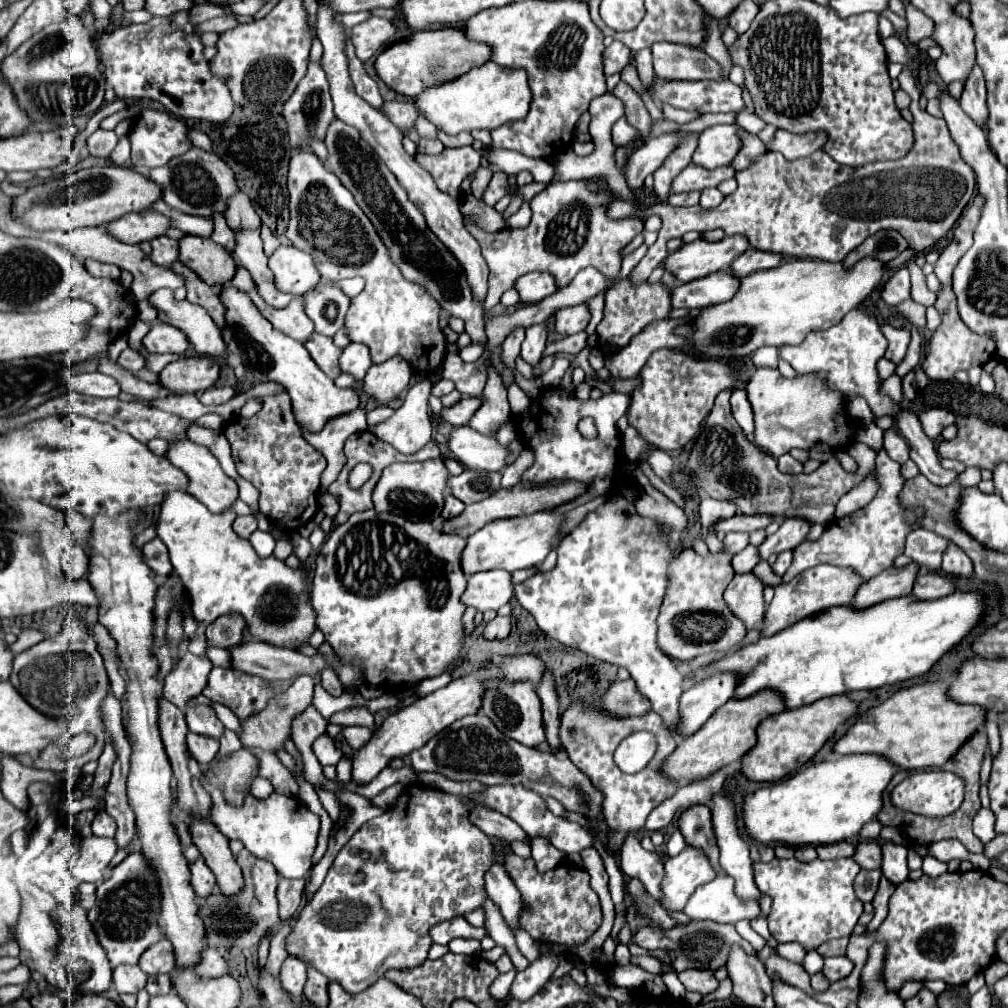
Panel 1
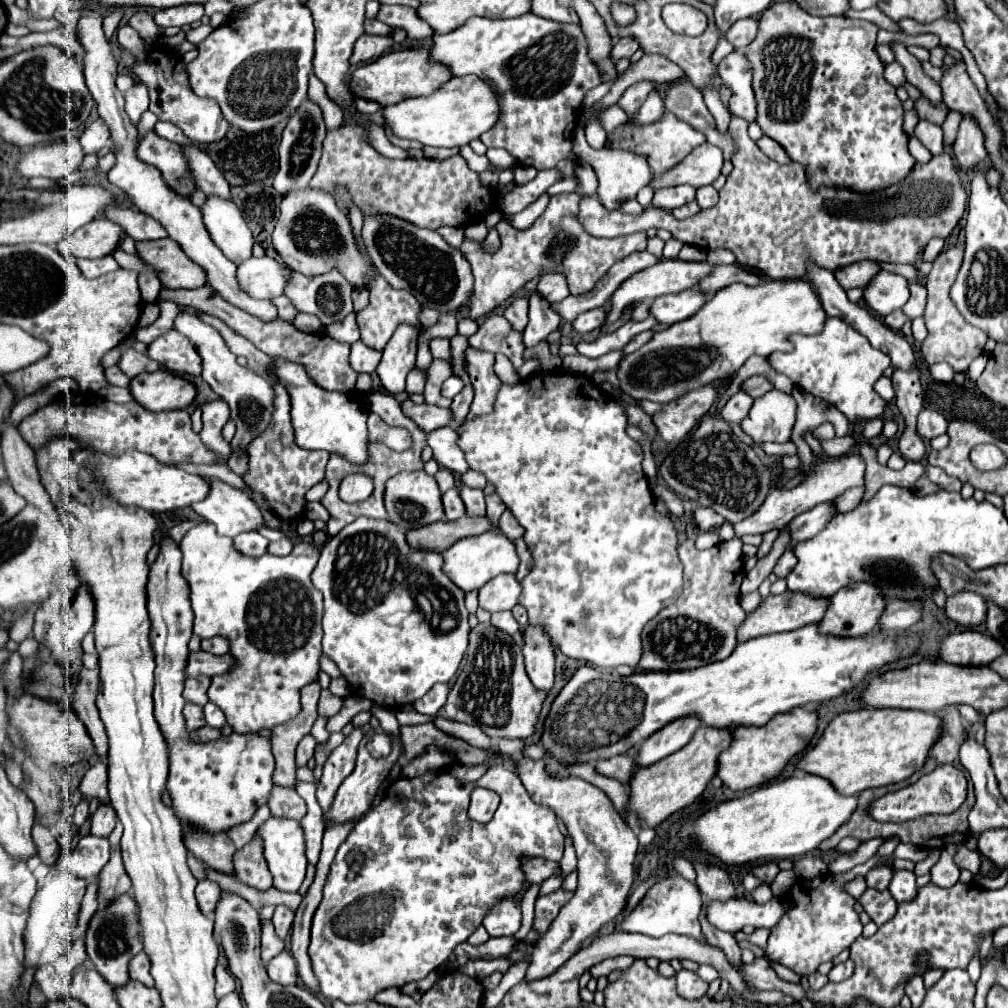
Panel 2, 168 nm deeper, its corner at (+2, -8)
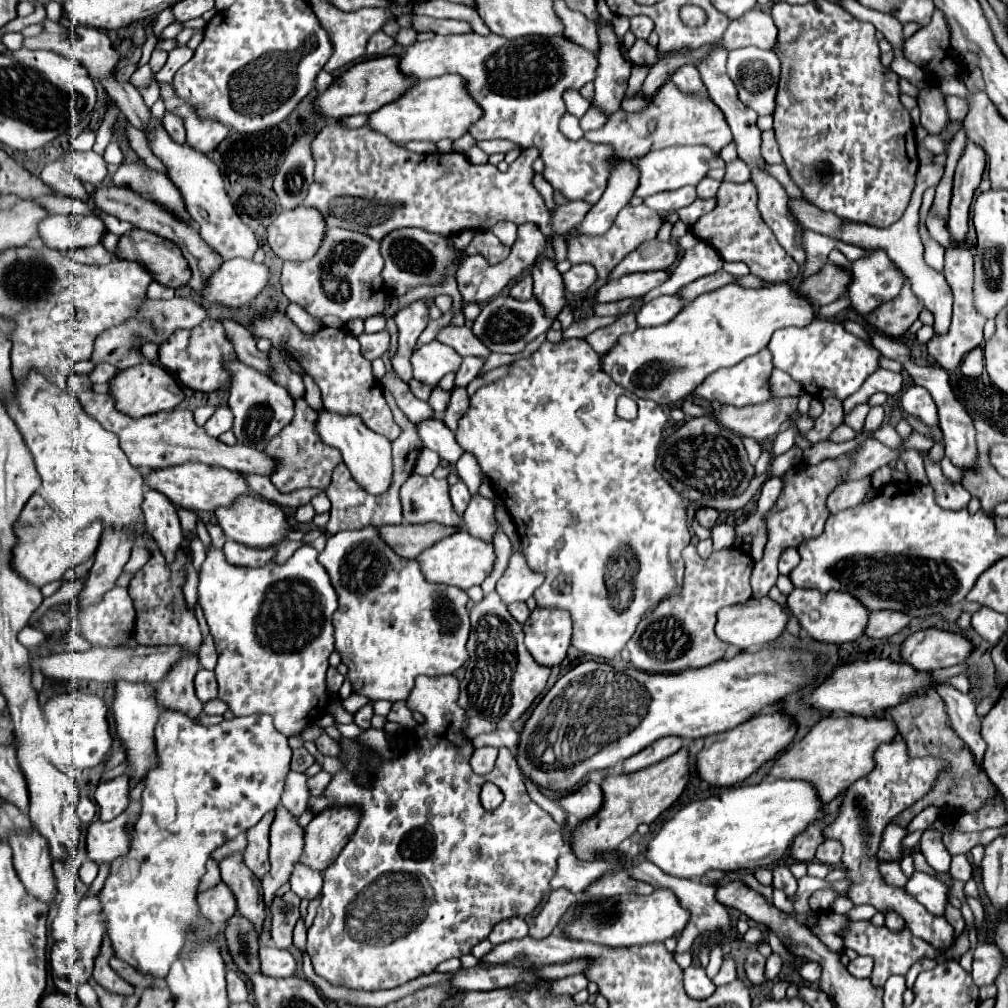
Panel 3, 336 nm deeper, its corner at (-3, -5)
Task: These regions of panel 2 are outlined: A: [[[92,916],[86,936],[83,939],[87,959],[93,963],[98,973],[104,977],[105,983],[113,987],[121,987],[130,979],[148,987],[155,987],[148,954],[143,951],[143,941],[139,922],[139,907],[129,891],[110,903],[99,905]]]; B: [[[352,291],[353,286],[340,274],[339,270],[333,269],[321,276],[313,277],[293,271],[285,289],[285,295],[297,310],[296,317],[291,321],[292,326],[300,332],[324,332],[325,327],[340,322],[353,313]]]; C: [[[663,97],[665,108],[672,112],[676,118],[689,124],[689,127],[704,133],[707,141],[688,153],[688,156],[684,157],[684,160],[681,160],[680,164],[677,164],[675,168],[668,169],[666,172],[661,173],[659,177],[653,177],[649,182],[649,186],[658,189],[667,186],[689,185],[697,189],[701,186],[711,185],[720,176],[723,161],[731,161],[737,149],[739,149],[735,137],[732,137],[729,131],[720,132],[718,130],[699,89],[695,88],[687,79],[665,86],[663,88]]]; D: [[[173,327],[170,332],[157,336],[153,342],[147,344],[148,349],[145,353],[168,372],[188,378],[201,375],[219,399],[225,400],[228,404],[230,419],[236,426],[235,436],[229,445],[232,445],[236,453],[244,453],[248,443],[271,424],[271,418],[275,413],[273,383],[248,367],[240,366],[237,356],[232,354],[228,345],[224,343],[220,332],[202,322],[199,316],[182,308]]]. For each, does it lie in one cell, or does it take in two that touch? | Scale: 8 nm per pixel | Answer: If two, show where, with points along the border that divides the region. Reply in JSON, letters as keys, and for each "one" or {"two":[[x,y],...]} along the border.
{"A":{"two":[[142,951],[140,950],[128,961],[127,970],[130,978]]},"B":{"two":[[297,313],[304,312],[315,315],[324,327]]},"C":{"two":[[707,142],[716,145],[720,149],[723,160]]},"D":{"two":[[173,329],[179,331],[195,348],[201,360],[201,374]]}}

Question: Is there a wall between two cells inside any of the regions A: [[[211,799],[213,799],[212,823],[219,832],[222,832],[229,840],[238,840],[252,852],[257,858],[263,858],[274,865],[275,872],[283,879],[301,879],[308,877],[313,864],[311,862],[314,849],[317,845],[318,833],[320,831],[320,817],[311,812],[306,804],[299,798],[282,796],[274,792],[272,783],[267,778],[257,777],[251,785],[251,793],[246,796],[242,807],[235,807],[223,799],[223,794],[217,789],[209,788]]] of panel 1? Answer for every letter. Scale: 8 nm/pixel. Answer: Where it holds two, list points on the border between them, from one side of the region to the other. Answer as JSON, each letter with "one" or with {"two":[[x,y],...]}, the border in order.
{"A":{"two":[[273,790],[263,800],[257,799],[251,792]]}}

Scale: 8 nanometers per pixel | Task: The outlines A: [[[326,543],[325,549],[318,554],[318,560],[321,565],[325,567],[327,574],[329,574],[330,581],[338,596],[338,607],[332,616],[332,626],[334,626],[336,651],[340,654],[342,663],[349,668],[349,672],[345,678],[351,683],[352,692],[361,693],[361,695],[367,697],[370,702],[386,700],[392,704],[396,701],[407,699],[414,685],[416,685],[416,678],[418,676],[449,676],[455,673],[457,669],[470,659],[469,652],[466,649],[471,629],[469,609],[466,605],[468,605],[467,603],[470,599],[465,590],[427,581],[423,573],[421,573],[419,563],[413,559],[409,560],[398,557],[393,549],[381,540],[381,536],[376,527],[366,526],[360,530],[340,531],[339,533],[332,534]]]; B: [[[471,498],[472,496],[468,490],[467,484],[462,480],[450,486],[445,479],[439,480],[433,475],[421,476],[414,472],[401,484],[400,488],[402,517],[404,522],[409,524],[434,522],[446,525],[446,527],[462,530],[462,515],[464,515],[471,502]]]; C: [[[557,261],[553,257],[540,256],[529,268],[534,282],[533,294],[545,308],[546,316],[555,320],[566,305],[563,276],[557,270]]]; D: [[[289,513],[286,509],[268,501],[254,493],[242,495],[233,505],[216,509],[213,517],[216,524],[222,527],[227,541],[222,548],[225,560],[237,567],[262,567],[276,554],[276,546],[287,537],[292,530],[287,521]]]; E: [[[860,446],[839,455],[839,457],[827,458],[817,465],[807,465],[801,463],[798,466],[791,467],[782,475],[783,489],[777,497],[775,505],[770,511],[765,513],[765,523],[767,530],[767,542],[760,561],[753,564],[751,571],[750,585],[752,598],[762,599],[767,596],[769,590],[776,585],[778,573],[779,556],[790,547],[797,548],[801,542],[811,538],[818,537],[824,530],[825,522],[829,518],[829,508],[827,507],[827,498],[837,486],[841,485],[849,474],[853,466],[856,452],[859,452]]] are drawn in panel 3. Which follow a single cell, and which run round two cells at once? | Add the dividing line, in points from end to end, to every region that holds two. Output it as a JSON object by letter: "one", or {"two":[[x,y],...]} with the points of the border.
{"A":"one","B":{"two":[[450,486],[450,501],[454,510],[461,516]]},"C":"one","D":{"two":[[228,540],[244,544],[250,548],[275,547]]},"E":"one"}

